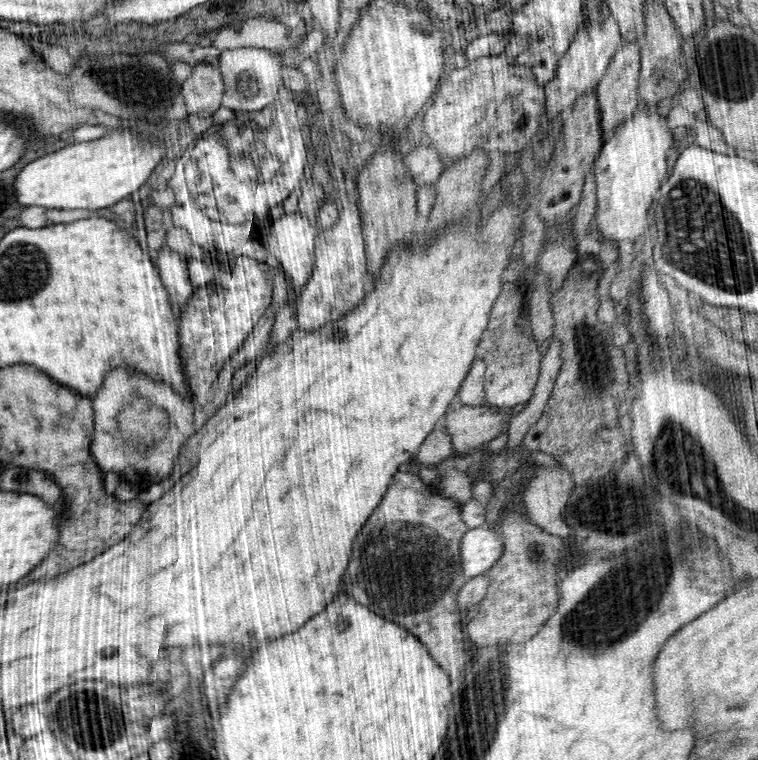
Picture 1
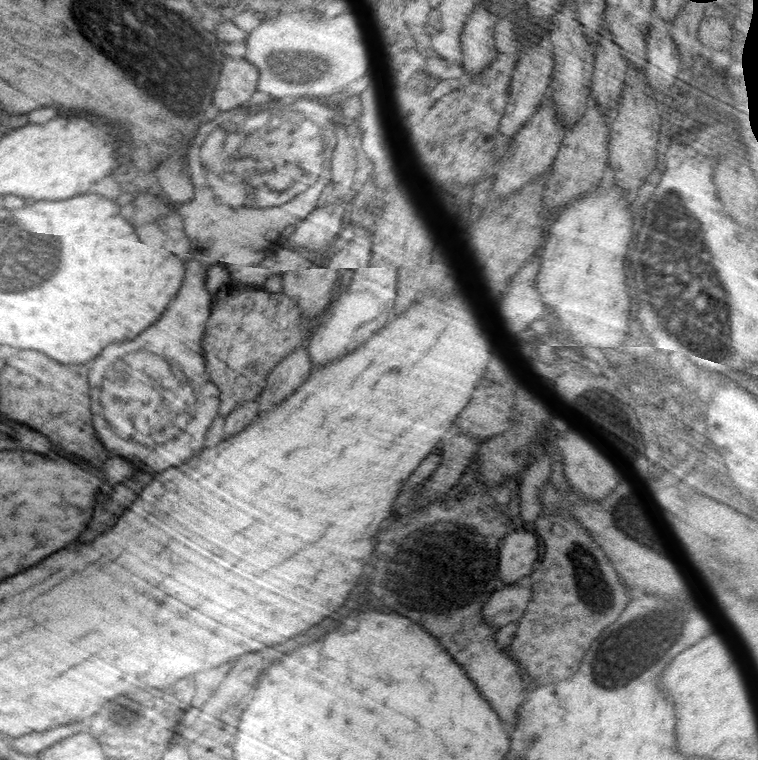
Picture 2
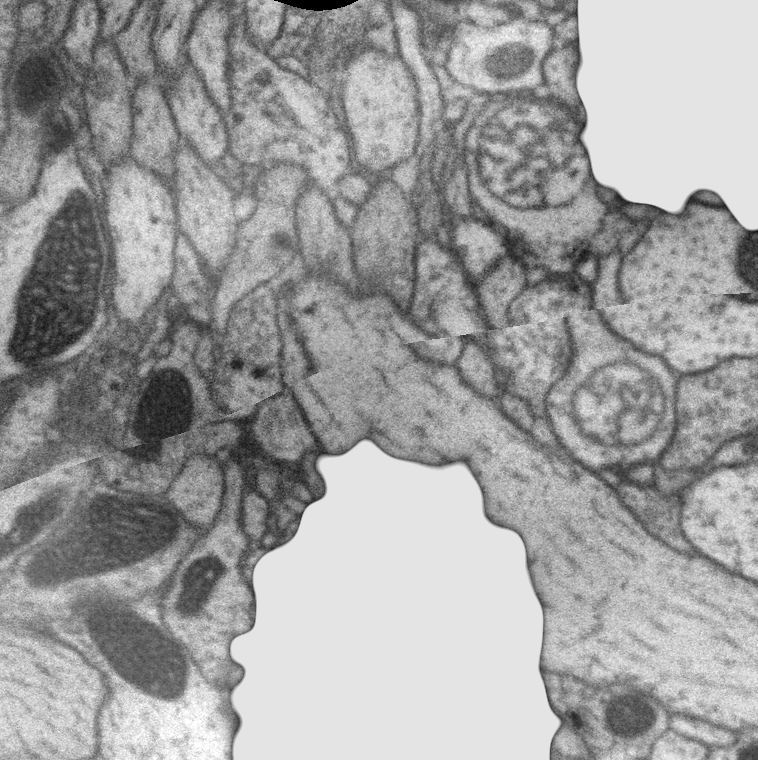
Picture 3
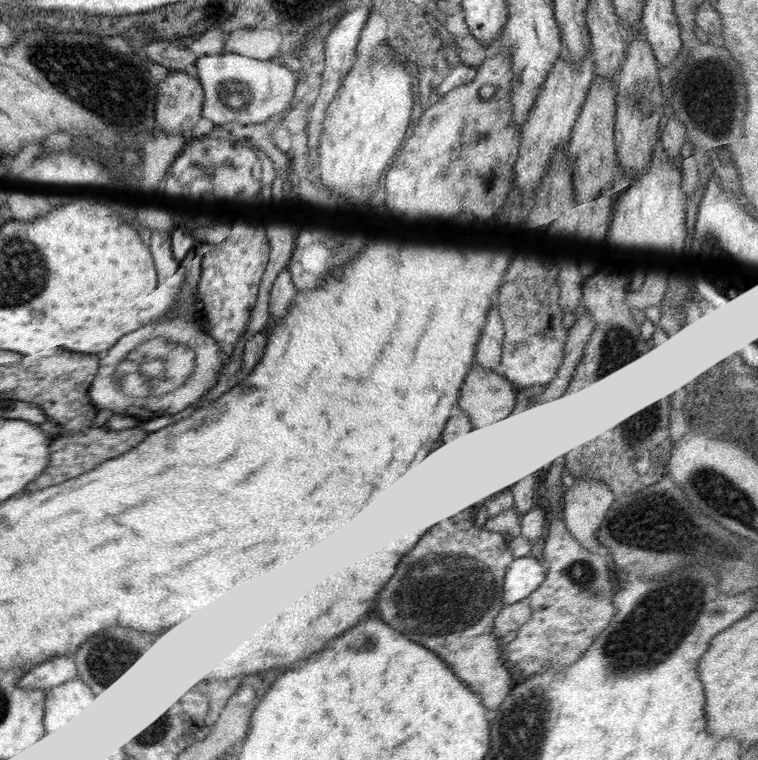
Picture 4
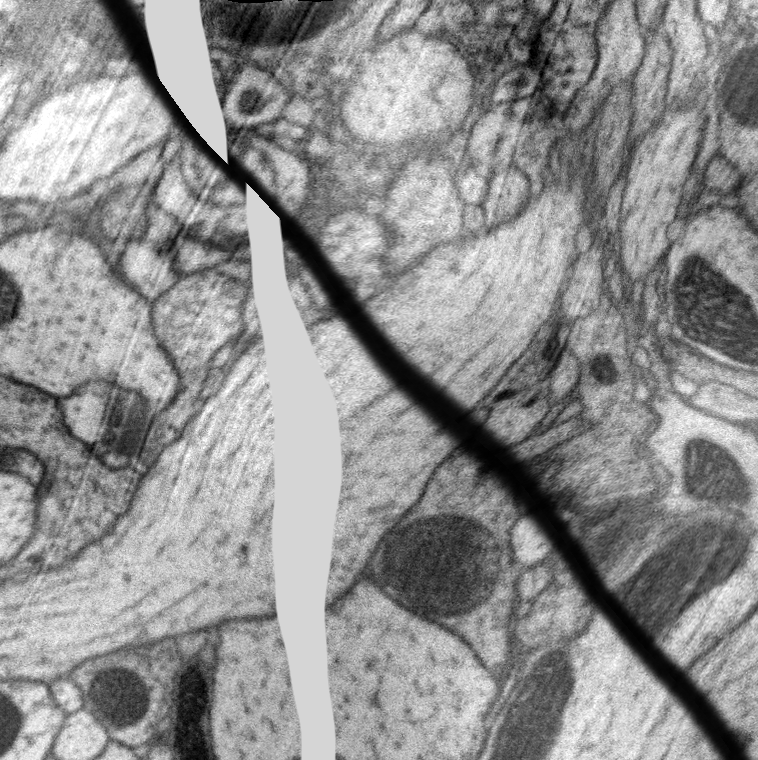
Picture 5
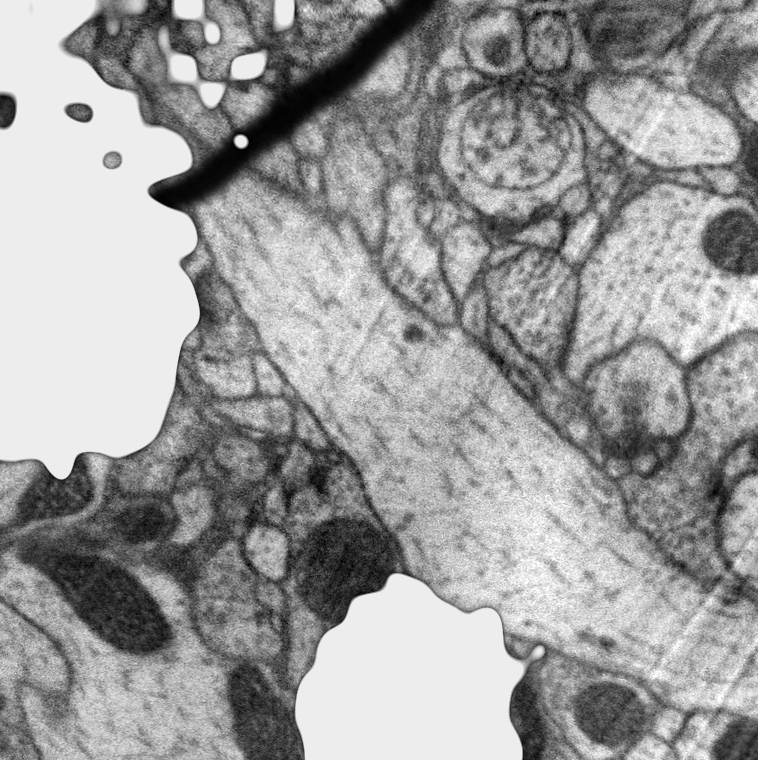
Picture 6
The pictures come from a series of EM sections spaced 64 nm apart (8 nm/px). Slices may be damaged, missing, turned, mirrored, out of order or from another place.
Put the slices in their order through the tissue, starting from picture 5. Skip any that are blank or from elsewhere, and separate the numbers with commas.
5, 6, 1, 4, 3, 2

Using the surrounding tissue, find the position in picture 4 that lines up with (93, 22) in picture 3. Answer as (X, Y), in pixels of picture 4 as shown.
(650, 31)

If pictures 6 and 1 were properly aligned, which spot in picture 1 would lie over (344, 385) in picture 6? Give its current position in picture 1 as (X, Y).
(403, 395)

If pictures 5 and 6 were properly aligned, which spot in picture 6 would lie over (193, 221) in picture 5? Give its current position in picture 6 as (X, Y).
(545, 197)

